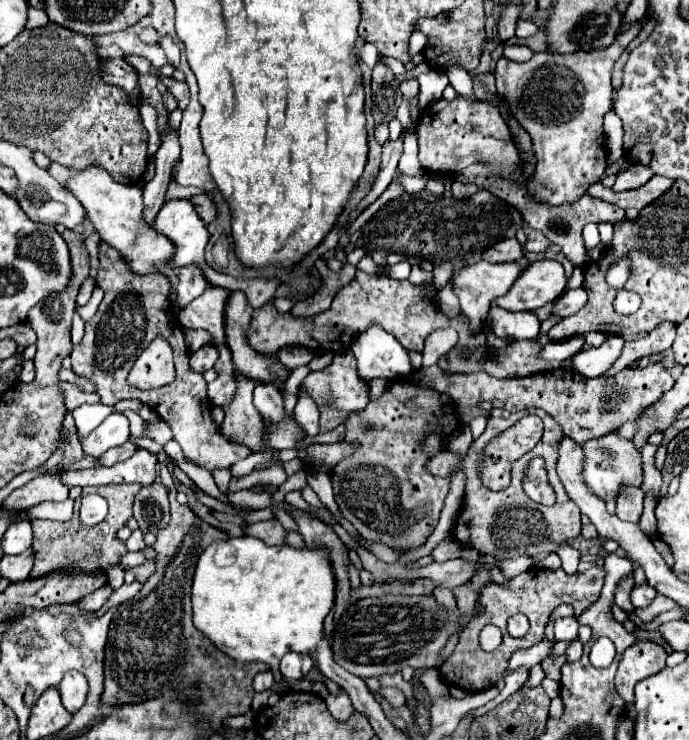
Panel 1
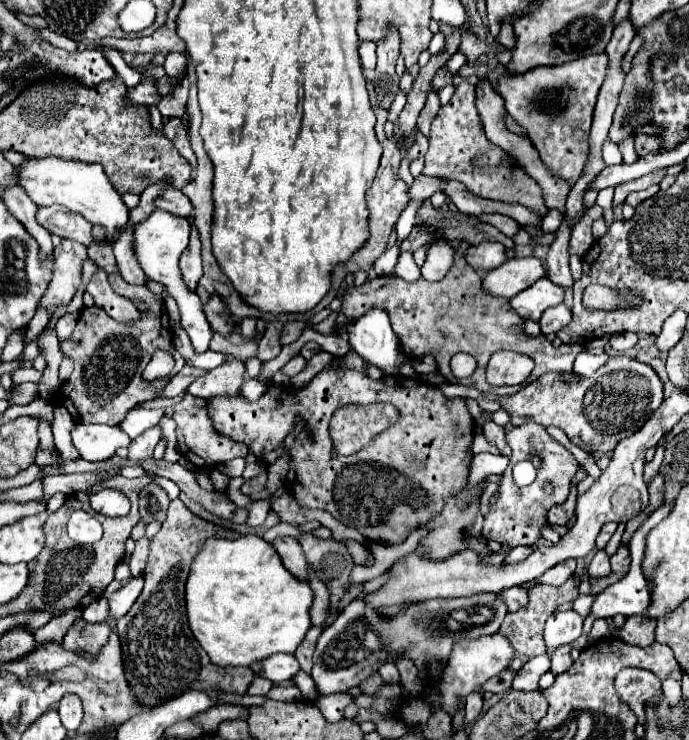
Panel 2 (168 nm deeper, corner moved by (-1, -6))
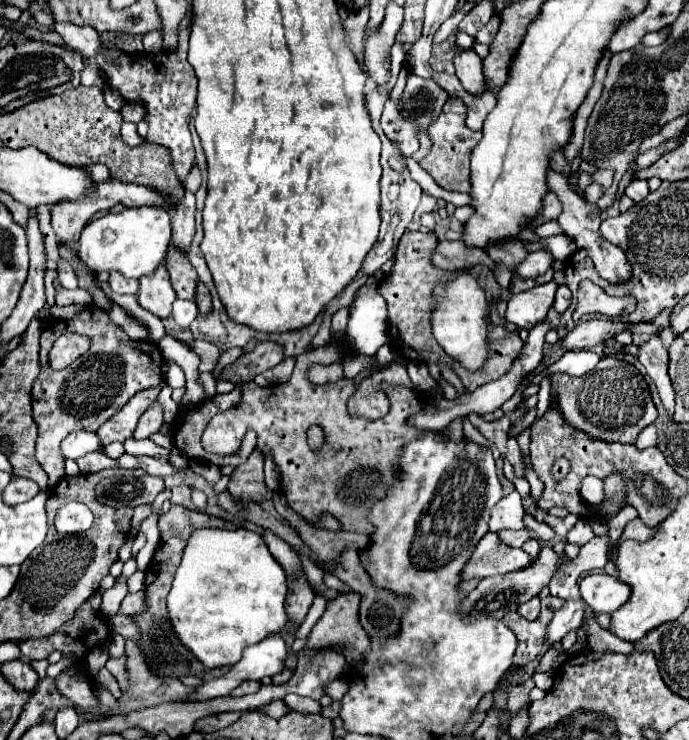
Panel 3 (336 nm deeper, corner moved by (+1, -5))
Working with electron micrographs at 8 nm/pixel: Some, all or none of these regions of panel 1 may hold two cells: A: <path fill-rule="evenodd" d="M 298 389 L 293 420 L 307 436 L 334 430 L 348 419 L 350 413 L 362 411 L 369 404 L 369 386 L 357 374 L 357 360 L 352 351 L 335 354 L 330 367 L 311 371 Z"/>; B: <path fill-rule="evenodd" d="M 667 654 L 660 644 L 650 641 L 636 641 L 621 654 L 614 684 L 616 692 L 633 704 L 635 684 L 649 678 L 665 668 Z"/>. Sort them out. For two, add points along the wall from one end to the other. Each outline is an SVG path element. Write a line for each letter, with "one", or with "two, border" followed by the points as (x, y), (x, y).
A: two, border (301, 383), (319, 411), (318, 427), (320, 432)
B: one

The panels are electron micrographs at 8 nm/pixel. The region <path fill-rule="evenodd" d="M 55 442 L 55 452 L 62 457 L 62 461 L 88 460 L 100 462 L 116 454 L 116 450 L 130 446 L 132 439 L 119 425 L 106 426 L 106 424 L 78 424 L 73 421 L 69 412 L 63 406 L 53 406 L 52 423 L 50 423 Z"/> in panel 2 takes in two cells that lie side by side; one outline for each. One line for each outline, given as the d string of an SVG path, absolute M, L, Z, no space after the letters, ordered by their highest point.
M53 406L52 423L50 423L55 442L55 452L62 457L62 461L70 462L81 459L73 445L71 431L75 421L63 406Z
M74 424L71 437L81 459L89 462L107 460L116 454L116 450L130 446L132 439L119 425Z

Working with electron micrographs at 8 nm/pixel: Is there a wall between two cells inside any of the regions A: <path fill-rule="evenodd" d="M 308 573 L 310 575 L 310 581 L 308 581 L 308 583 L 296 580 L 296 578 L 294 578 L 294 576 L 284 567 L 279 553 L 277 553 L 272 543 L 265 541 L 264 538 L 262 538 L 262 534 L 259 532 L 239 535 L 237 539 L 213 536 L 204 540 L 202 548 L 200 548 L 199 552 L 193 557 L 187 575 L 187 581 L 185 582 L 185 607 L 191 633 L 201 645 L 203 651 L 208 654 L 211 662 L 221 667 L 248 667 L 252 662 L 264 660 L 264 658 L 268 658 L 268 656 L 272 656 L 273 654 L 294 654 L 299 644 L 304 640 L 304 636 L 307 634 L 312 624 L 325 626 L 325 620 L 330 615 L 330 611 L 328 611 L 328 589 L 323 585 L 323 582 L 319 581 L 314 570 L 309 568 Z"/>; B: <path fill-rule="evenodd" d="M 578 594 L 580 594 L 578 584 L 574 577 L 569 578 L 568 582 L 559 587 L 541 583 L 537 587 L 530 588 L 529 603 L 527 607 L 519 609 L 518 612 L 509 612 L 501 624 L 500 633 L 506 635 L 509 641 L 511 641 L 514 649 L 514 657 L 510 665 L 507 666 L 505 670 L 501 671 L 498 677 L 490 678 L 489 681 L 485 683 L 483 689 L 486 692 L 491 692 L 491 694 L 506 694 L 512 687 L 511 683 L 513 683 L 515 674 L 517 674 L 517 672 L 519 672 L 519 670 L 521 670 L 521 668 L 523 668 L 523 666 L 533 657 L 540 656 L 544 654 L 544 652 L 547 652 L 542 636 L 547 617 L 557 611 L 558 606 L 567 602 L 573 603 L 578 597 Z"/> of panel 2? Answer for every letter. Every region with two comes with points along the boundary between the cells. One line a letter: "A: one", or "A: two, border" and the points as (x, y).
A: two, border (308, 582), (312, 592), (308, 614), (312, 623)
B: one

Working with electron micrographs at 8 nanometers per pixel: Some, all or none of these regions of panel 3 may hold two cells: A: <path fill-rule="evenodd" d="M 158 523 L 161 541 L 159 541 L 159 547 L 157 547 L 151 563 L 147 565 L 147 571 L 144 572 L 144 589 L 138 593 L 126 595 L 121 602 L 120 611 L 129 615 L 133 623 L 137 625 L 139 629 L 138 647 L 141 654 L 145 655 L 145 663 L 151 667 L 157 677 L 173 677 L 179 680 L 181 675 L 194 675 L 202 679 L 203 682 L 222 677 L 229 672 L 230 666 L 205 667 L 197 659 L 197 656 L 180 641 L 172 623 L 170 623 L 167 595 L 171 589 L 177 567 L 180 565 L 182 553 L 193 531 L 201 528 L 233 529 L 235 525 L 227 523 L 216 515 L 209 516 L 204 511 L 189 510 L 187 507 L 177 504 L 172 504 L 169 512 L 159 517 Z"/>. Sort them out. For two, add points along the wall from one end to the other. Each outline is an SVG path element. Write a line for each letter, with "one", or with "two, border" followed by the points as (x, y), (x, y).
A: two, border (142, 589), (143, 609), (130, 616)

